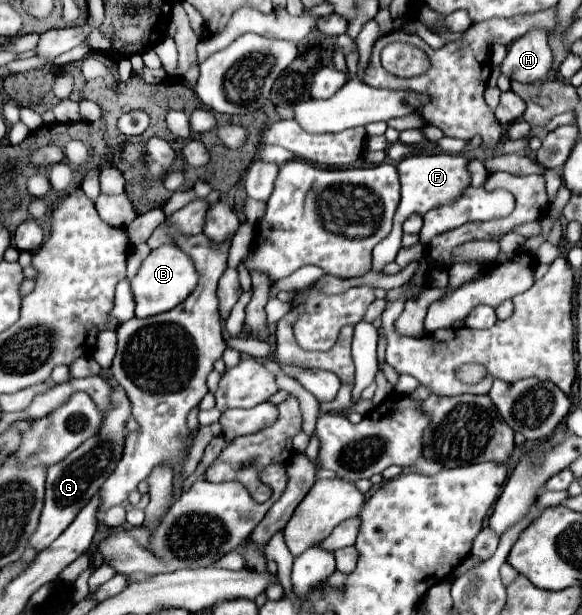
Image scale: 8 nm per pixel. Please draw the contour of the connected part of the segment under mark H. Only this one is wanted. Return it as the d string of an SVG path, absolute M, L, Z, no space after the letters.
M532 29L516 39L502 63L506 77L520 83L532 83L548 77L552 69L552 47L548 47L548 29Z

